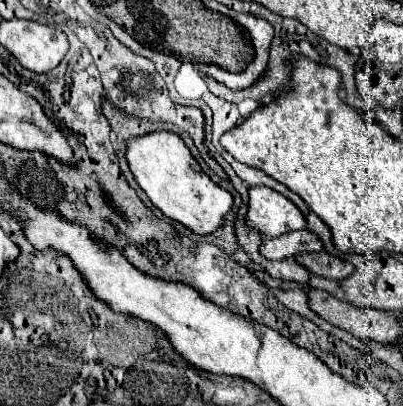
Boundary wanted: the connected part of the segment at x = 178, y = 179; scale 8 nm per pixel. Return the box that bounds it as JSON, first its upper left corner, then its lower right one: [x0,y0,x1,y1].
[126,132,232,234]

